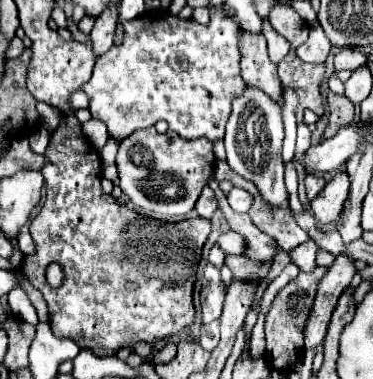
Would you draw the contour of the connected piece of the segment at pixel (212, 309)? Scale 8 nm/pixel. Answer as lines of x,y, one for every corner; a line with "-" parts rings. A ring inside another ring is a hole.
207,265
205,279
209,281
209,287
203,287
201,291
201,305
203,305
203,323
211,323
221,317
221,309
225,303
225,291
227,287
221,281
221,273
217,267

